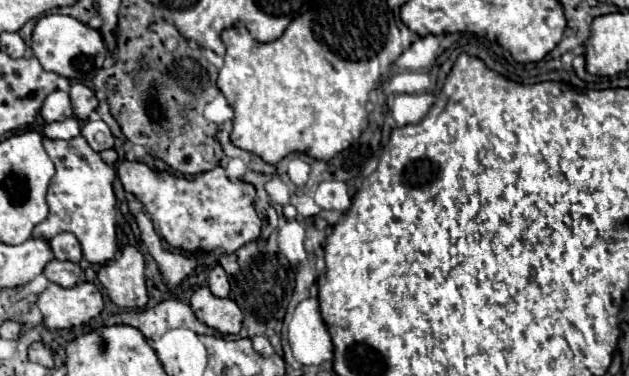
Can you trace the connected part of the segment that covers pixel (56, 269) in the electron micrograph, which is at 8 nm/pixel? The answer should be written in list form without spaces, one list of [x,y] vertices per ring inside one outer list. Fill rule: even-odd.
[[[51,260],[47,266],[45,266],[45,272],[43,272],[51,282],[59,284],[59,286],[75,286],[83,274],[83,270],[79,268],[79,264],[75,262],[69,262],[69,260]]]

